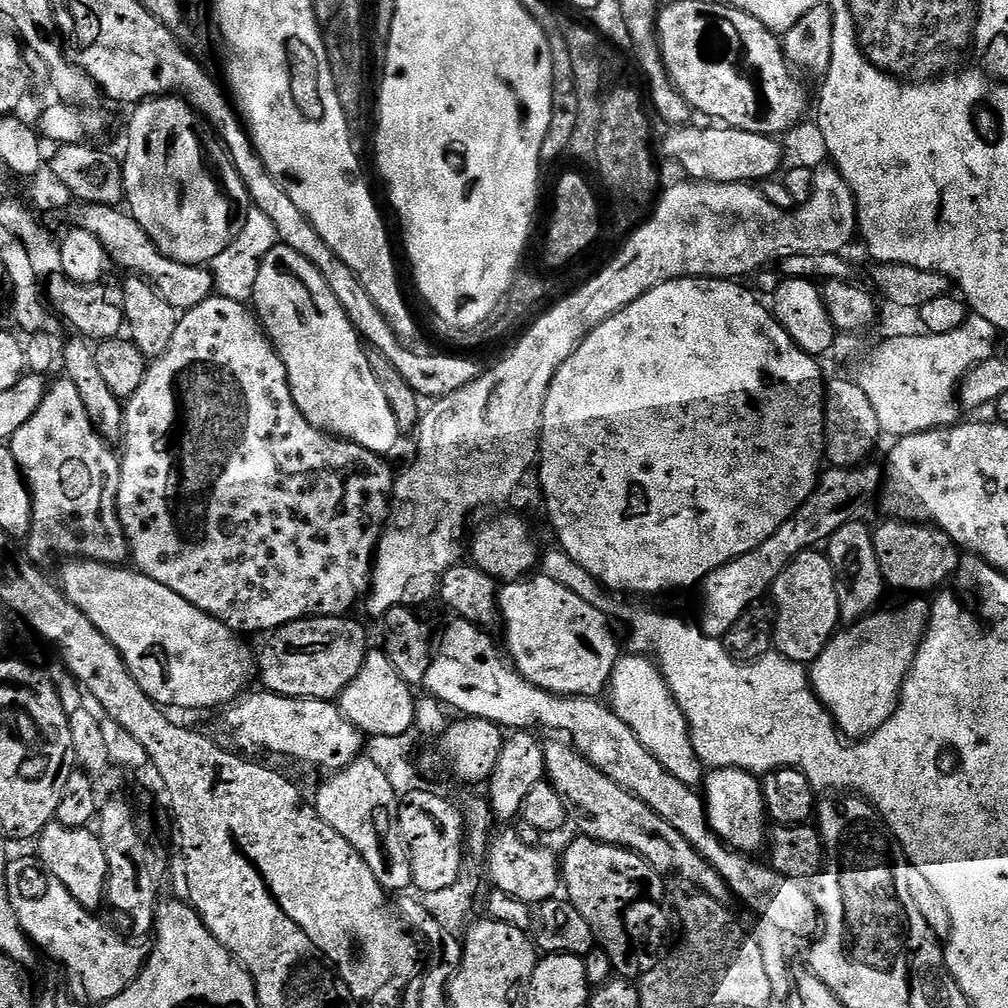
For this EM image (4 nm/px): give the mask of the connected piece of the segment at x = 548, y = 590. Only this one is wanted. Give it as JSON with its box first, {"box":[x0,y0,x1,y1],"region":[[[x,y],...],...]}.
{"box":[498,574,622,698],"region":[[[543,574],[507,581],[499,589],[498,599],[502,624],[504,620],[504,640],[508,643],[507,655],[521,676],[525,676],[534,686],[556,696],[600,698],[605,695],[612,680],[612,671],[622,652],[621,649],[616,649],[616,636],[611,628],[613,625],[609,617],[602,614],[602,610],[594,610],[590,602],[582,602],[578,594],[566,590],[566,586],[558,586],[554,578]]]}

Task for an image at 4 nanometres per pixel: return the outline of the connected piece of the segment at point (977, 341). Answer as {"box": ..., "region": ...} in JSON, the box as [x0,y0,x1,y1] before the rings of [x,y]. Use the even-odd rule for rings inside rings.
{"box":[854,314,997,438],"region":[[[975,314],[969,315],[968,321],[958,330],[950,330],[950,334],[919,334],[920,336],[892,336],[877,346],[876,350],[863,357],[864,365],[860,373],[854,376],[857,384],[862,386],[867,400],[872,404],[874,415],[878,418],[878,426],[885,437],[899,438],[910,434],[922,434],[935,428],[950,428],[961,419],[962,409],[958,399],[958,389],[964,376],[978,362],[986,362],[997,355],[996,327],[986,318]]]}

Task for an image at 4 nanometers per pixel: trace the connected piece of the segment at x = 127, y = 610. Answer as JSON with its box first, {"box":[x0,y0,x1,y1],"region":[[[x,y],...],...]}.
{"box":[59,560,254,709],"region":[[[94,560],[68,562],[60,572],[59,587],[64,597],[122,654],[124,665],[138,682],[138,686],[154,701],[165,709],[172,708],[220,708],[231,705],[240,699],[249,687],[248,679],[254,676],[254,652],[243,644],[241,637],[222,621],[198,610],[182,594],[174,594],[170,586],[162,586],[162,582],[154,582],[154,578],[144,575],[139,570],[128,566],[97,564]]]}

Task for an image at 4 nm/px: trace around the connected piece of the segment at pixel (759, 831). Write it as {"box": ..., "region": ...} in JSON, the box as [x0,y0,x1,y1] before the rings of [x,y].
{"box":[702,768,768,854],"region":[[[714,768],[702,781],[704,808],[708,812],[708,825],[719,840],[737,852],[756,854],[766,844],[768,810],[764,805],[763,783],[753,773],[741,768]]]}

